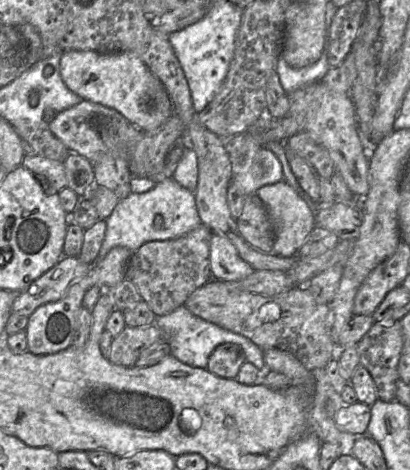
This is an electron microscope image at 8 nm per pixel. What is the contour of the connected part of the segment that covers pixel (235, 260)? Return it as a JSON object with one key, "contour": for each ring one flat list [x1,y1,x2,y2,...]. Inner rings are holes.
{"contour":[[216,233,210,240,210,266,213,279,227,282,242,280,255,271,228,238]]}

